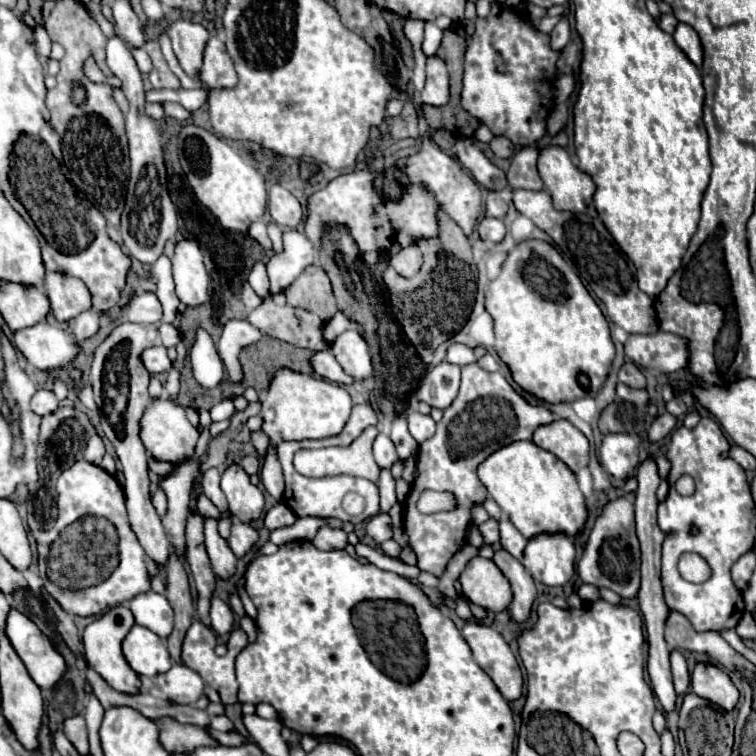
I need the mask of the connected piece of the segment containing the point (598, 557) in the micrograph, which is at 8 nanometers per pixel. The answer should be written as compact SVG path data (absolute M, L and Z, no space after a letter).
M626 498L608 502L602 516L594 522L578 562L578 576L582 582L610 588L622 598L636 596L640 586L640 546L634 530L634 506Z

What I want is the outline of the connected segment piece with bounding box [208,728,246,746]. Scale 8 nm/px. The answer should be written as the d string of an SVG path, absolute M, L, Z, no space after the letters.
M208 730L210 732L210 736L214 738L214 740L218 740L222 746L240 746L240 744L244 744L246 742L246 738L242 738L238 732L218 732L218 730Z

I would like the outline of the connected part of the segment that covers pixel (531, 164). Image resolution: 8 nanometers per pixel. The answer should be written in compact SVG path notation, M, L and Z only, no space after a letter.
M526 146L520 148L510 162L510 170L508 170L508 184L512 188L528 188L528 190L542 190L542 178L538 174L536 168L536 160L538 160L540 148L536 146Z

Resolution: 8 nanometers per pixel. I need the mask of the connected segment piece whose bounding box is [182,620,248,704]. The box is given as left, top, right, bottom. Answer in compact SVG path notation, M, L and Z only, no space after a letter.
M194 620L192 626L188 628L186 638L184 638L184 644L182 644L182 662L184 662L188 668L196 670L196 672L202 676L202 680L204 680L210 688L214 688L214 690L220 694L220 698L222 698L224 704L234 704L234 702L236 702L238 682L236 682L236 676L234 676L234 656L248 644L248 636L246 636L244 630L234 630L230 636L240 636L240 638L230 638L230 644L228 644L228 648L230 648L230 650L228 650L228 658L220 658L220 656L214 654L214 646L216 646L216 636L214 636L214 632L212 632L210 628L206 628L200 620Z

